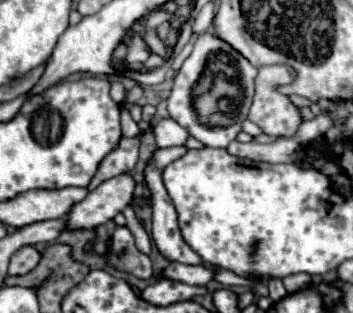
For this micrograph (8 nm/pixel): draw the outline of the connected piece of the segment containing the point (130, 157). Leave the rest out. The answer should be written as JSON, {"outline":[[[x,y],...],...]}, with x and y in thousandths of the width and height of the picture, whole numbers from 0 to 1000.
{"outline":[[[346,438],[334,470],[323,482],[312,482],[295,514],[283,521],[266,572],[255,578],[249,604],[266,610],[283,585],[329,565],[329,559],[346,559],[346,553],[368,553],[391,514],[391,470],[397,470],[397,444],[391,438],[374,438],[374,444],[357,444]]]}

